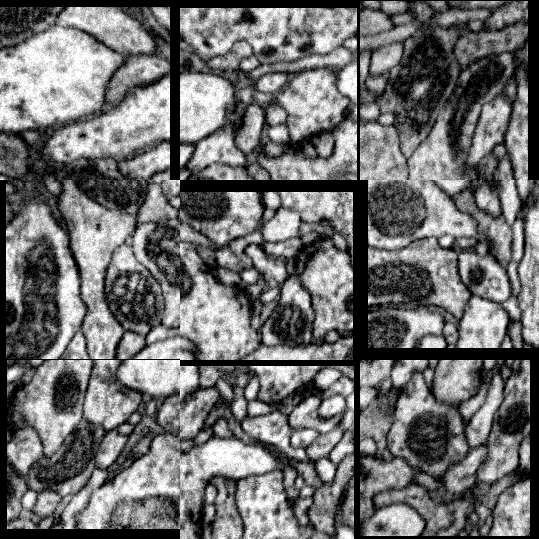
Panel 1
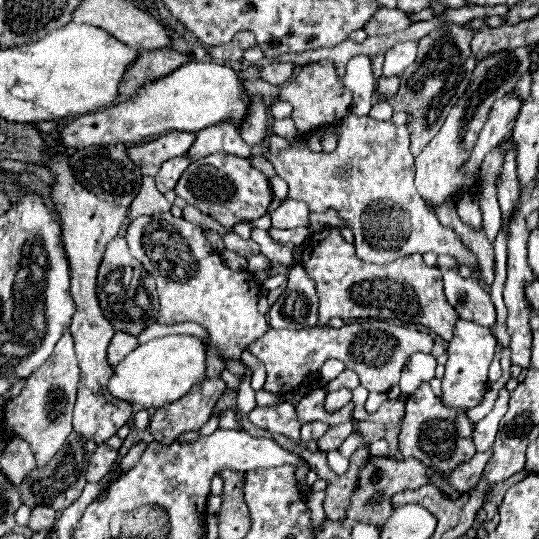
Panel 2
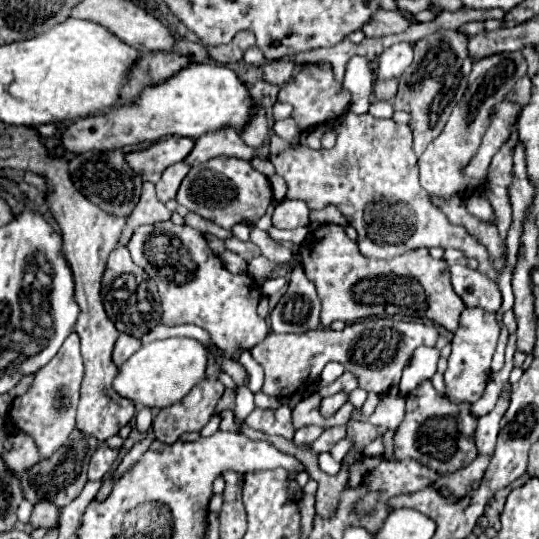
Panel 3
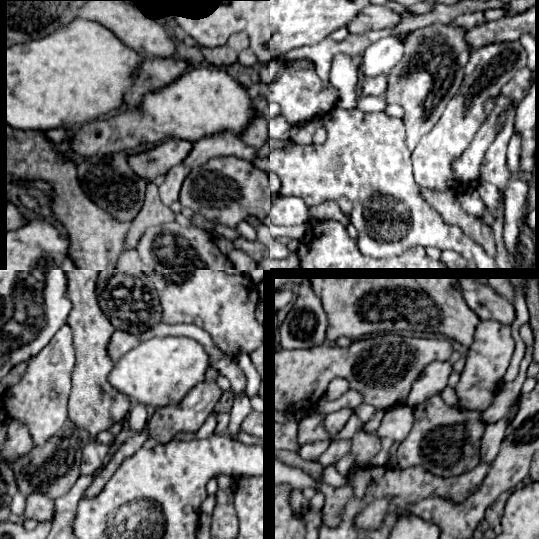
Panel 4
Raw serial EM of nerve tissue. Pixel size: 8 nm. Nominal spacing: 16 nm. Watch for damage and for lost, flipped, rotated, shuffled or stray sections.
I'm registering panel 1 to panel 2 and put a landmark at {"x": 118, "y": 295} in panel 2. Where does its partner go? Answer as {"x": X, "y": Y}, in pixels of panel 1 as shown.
{"x": 127, "y": 298}

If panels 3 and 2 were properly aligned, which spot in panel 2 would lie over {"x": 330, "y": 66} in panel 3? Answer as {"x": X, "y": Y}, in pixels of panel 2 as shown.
{"x": 332, "y": 67}

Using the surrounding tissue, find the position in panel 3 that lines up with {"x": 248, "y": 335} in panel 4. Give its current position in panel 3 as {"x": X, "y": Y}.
{"x": 249, "y": 331}

